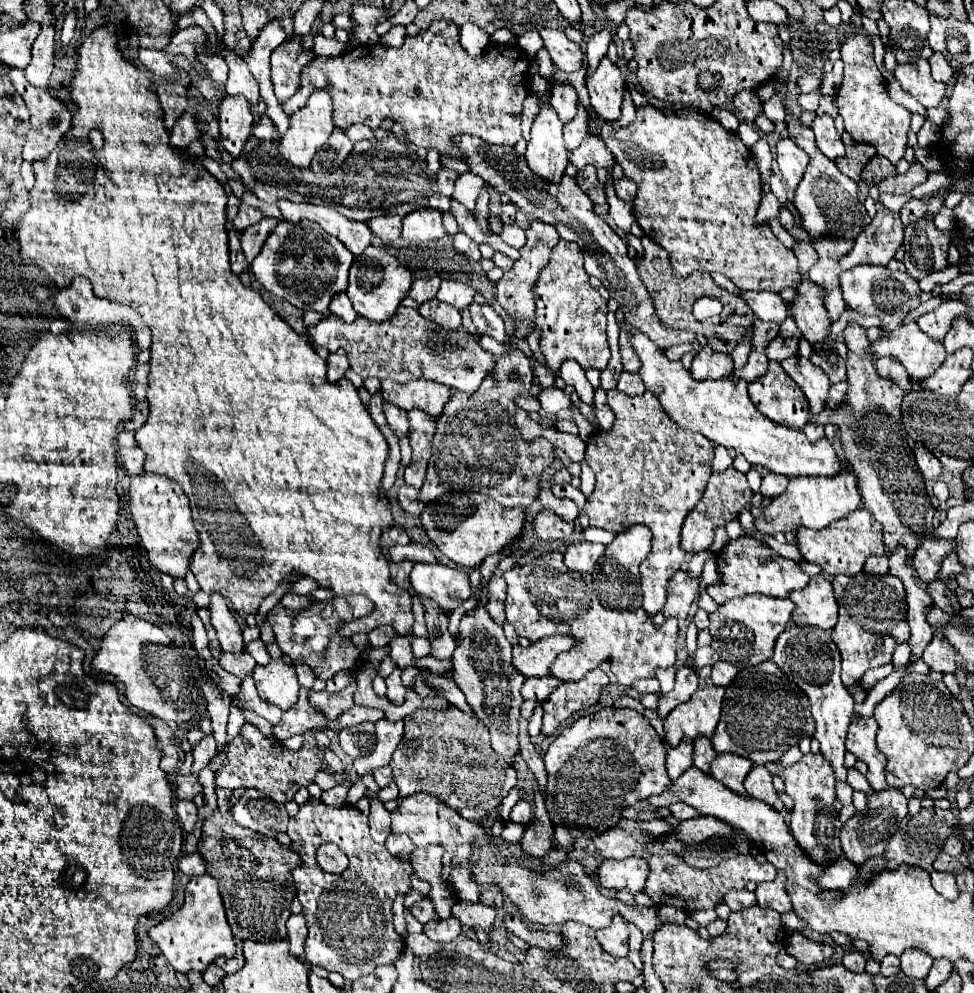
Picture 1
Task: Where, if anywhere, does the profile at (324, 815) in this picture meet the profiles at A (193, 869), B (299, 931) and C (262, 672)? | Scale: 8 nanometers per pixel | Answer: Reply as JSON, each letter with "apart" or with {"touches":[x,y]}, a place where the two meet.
{"A":"apart","B":{"touches":[306,936]},"C":"apart"}

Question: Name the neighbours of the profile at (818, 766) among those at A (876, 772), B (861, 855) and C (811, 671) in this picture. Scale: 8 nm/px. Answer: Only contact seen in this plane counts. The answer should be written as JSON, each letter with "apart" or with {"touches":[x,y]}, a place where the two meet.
{"A":"apart","B":{"touches":[839,840]},"C":{"touches":[829,764]}}

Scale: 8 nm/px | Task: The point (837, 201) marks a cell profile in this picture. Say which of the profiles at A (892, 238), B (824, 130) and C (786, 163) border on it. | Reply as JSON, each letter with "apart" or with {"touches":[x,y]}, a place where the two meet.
{"A":{"touches":[864,228]},"B":{"touches":[818,147]},"C":{"touches":[804,151]}}

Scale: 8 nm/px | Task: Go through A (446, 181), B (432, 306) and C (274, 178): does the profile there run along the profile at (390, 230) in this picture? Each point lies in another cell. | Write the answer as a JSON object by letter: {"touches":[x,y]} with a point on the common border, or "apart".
{"A":"apart","B":"apart","C":{"touches":[384,215]}}

